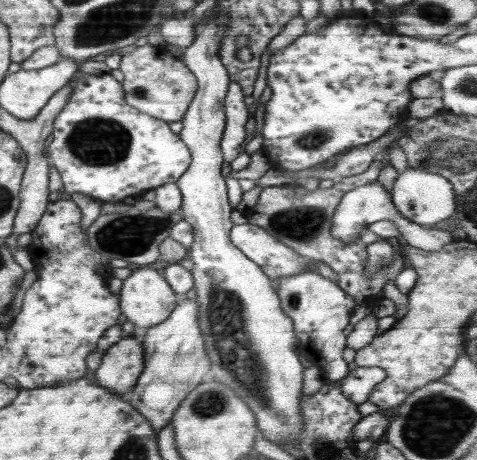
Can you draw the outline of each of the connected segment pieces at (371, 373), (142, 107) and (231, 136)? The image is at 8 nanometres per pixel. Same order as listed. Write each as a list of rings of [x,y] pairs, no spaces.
[[[355,367],[341,381],[340,391],[352,402],[362,404],[368,400],[380,381],[386,379],[386,370],[378,367]]]
[[[148,43],[139,46],[122,55],[119,69],[124,74],[124,100],[129,106],[168,124],[184,119],[197,91],[197,80],[180,58],[168,52],[166,46]]]
[[[229,82],[223,107],[225,127],[220,142],[223,162],[226,164],[230,164],[244,152],[241,147],[246,140],[246,124],[250,119],[244,98],[241,86],[238,86],[236,82]]]

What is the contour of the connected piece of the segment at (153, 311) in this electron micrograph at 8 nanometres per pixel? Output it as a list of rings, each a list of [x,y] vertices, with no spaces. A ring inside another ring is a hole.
[[[146,266],[133,270],[130,276],[123,280],[118,297],[121,314],[126,316],[128,322],[144,328],[164,322],[176,308],[179,299],[164,276],[161,276],[158,270]]]

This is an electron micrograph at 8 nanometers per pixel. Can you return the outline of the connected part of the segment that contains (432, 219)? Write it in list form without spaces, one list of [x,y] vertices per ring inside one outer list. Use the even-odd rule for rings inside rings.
[[[409,167],[400,172],[390,193],[392,202],[400,214],[412,223],[423,227],[437,226],[456,214],[456,200],[452,184],[446,178],[422,168]]]

